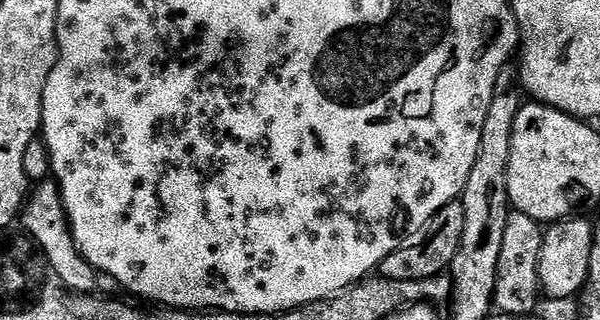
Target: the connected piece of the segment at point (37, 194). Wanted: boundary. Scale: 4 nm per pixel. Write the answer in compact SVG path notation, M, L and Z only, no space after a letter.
M53 179L40 181L30 193L29 199L26 201L25 207L22 209L21 223L23 222L24 231L37 243L38 248L44 253L48 259L48 264L55 270L55 274L60 278L61 283L70 291L78 294L91 294L97 289L98 278L97 270L93 268L87 261L82 258L80 252L76 248L73 240L72 228L69 226L69 219L66 214L65 204L62 202L61 190Z

